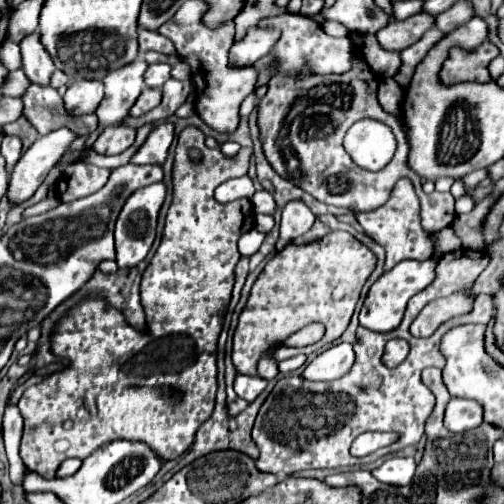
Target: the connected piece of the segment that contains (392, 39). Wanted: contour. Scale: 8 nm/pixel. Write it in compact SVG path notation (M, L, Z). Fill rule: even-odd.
M418 13L404 21L394 21L386 25L376 33L376 39L382 49L402 51L414 41L418 41L424 35L424 31L428 31L432 25L434 25L434 17L426 17L426 13Z

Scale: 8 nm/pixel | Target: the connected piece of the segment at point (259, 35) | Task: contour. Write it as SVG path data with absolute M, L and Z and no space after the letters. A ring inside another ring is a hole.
M252 27L248 35L230 47L230 63L234 67L248 67L260 57L270 53L270 47L278 41L278 31Z

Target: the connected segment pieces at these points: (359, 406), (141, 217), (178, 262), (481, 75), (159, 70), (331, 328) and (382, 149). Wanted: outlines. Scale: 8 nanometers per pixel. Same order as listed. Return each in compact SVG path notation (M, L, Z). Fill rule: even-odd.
M460 275L460 279L450 279L448 285L430 283L424 291L416 293L408 301L404 321L394 331L374 333L364 327L358 327L356 363L346 377L334 383L312 383L312 381L300 379L298 375L280 379L274 387L274 393L270 395L272 403L262 405L262 415L264 417L268 415L268 419L258 419L260 423L254 423L254 429L252 429L252 439L260 451L260 457L256 459L256 469L262 473L274 473L278 477L286 477L302 469L334 469L334 467L348 467L348 465L366 465L386 453L400 451L412 443L418 443L420 437L424 435L424 423L434 407L434 395L420 379L422 369L424 367L442 369L444 357L440 355L438 345L446 329L458 323L488 323L492 319L492 311L494 311L492 297L476 295L470 313L448 319L428 339L412 337L408 327L428 301L452 295L456 291L468 291L476 279L478 275L468 275L468 277ZM394 337L406 339L410 343L410 353L398 367L386 369L380 357L384 351L384 343ZM366 431L398 431L400 441L384 451L378 451L376 455L368 455L360 459L352 457L350 455L352 441Z
M154 187L154 197L144 197L144 193L134 191L128 201L124 203L118 219L116 219L116 229L114 229L114 239L116 239L116 261L102 261L98 268L103 273L111 273L117 270L117 263L120 269L128 269L138 265L150 251L154 237L156 237L156 219L158 211L166 199L166 187Z
M186 127L178 135L172 165L172 205L166 215L160 247L146 267L140 283L146 329L142 333L132 329L124 321L124 315L112 309L100 295L88 295L54 325L50 335L50 349L56 357L70 359L70 367L68 371L48 375L38 385L28 387L18 401L18 409L24 417L20 457L28 469L36 471L44 479L52 479L64 459L86 459L102 445L116 439L142 441L162 461L182 457L194 443L198 425L202 425L214 409L216 343L228 309L228 297L232 295L234 287L234 267L240 259L236 243L238 237L244 231L250 231L254 223L254 211L248 199L222 205L214 199L214 189L228 179L246 175L250 155L252 149L244 147L234 159L222 157L218 149L206 147L204 133L198 127ZM190 147L196 147L202 153L202 161L198 165L190 163L188 159ZM60 443L66 445L66 449L60 451Z
M486 41L482 43L474 53L466 53L462 49L452 49L450 57L444 61L442 67L442 81L444 83L458 83L458 81L480 81L488 83L492 81L488 73L488 63L500 55L500 49Z
M150 65L148 71L144 73L144 83L146 87L152 87L152 89L158 89L162 87L166 81L170 79L170 65Z
M332 231L318 243L288 245L274 253L274 257L268 261L268 267L264 267L264 271L258 275L234 331L232 363L236 373L256 375L258 361L262 357L272 357L280 363L300 353L310 355L336 341L348 327L354 307L360 299L360 291L374 267L376 255L346 231ZM312 321L324 323L326 333L322 341L302 349L284 345L292 333Z
M362 119L354 123L344 137L346 153L358 167L367 169L382 171L392 159L396 147L397 142L392 129L374 119Z

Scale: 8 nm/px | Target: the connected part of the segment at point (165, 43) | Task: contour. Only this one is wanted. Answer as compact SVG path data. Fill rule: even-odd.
M138 29L138 45L140 45L140 51L162 51L166 55L174 55L176 53L172 41L162 37L156 31Z

